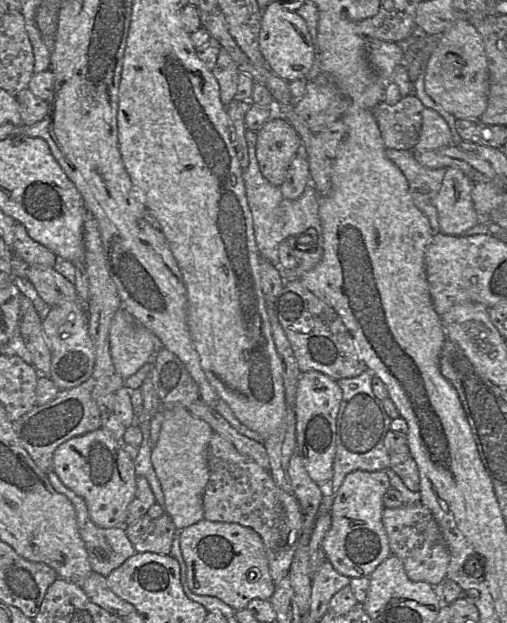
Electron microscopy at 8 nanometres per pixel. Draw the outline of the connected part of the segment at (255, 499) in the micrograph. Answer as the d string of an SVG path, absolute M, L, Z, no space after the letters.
M216 432L212 433L208 444L208 465L209 481L203 495L204 519L211 522L237 523L253 529L263 541L274 584L289 577L302 528L302 513L296 497L280 489L268 470L261 468L248 456L239 453L231 442Z

